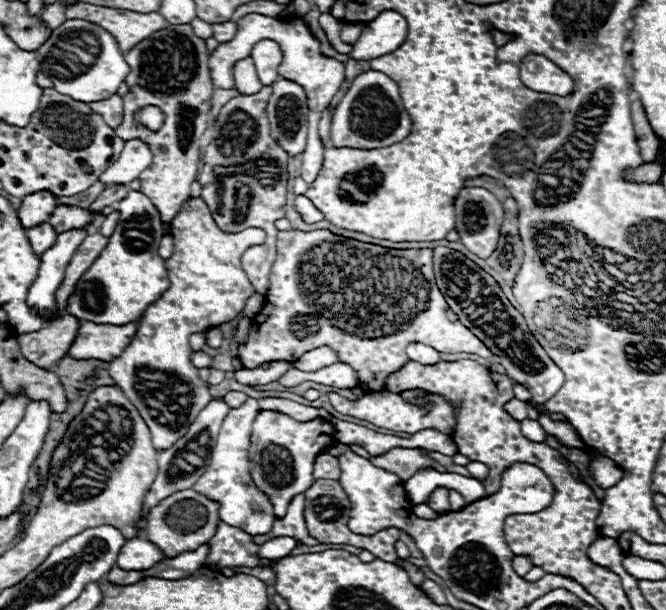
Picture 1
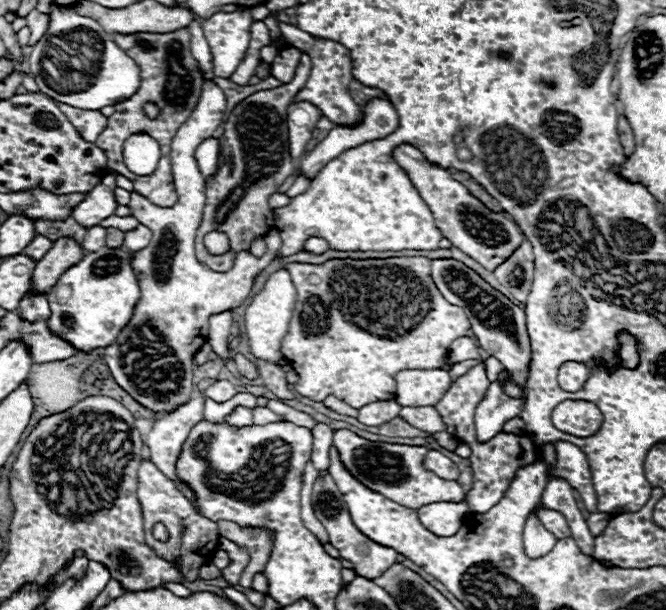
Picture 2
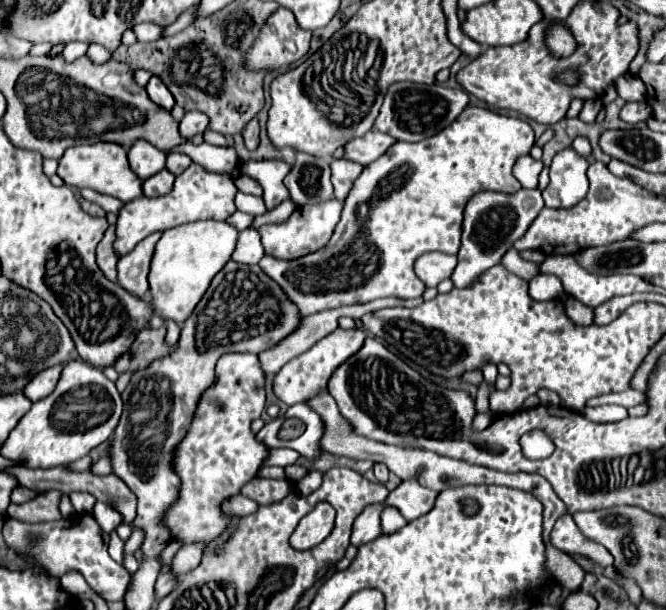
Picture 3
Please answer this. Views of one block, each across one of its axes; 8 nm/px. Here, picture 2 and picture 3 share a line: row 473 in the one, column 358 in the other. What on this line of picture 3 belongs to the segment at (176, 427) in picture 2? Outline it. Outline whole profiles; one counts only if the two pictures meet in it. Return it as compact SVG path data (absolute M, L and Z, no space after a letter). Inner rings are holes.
M332 158L330 168L332 168L334 196L342 202L342 200L348 196L354 180L360 176L360 172L362 172L364 168L362 168L362 164L354 162L354 160L346 160L346 158L338 158L338 160Z

